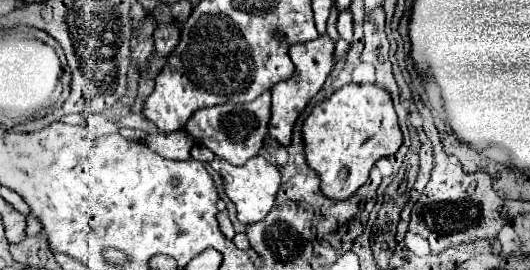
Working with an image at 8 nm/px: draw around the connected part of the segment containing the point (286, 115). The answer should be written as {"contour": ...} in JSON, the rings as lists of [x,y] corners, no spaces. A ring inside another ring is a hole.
{"contour":[[[324,33],[314,41],[296,43],[290,47],[290,59],[296,69],[288,81],[272,87],[272,119],[270,119],[270,127],[268,127],[270,135],[282,145],[292,143],[292,129],[294,129],[296,119],[300,117],[300,113],[308,105],[308,101],[322,89],[322,85],[326,83],[326,79],[332,71],[332,67],[334,67],[334,41],[330,39],[328,33]]]}

